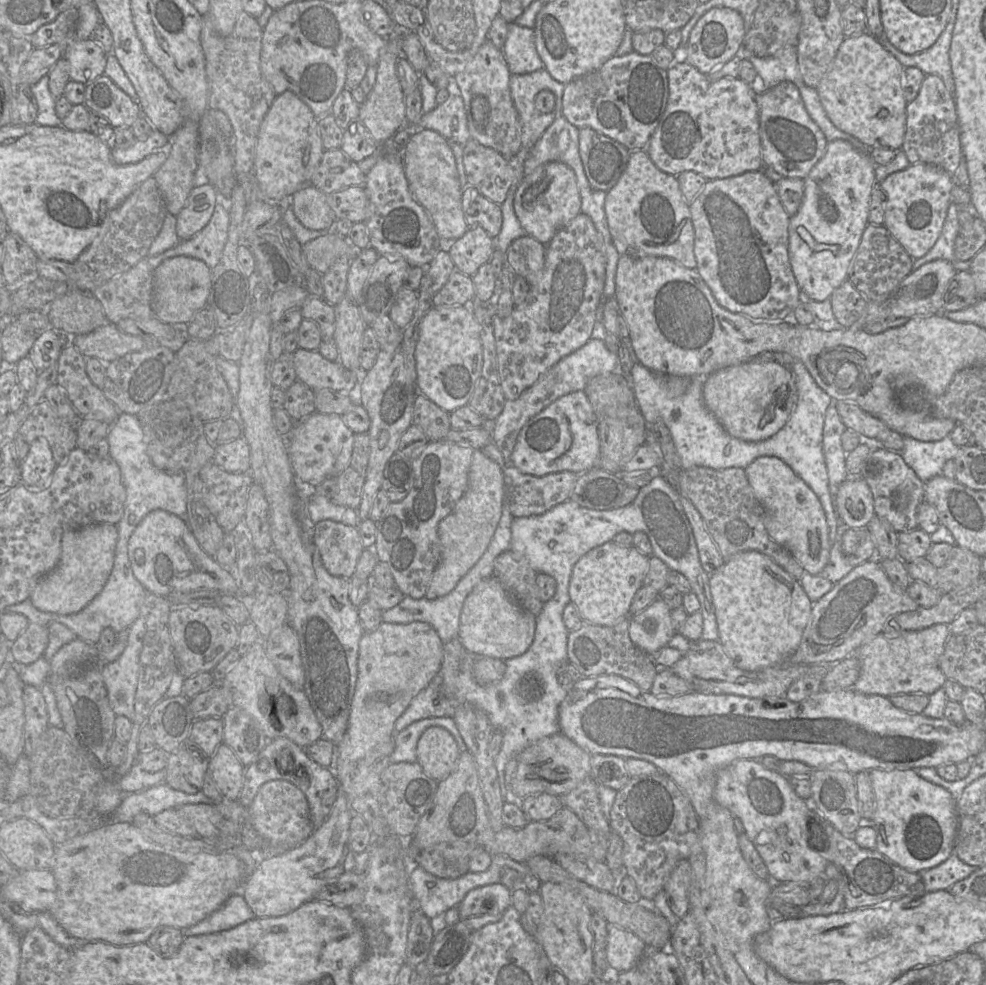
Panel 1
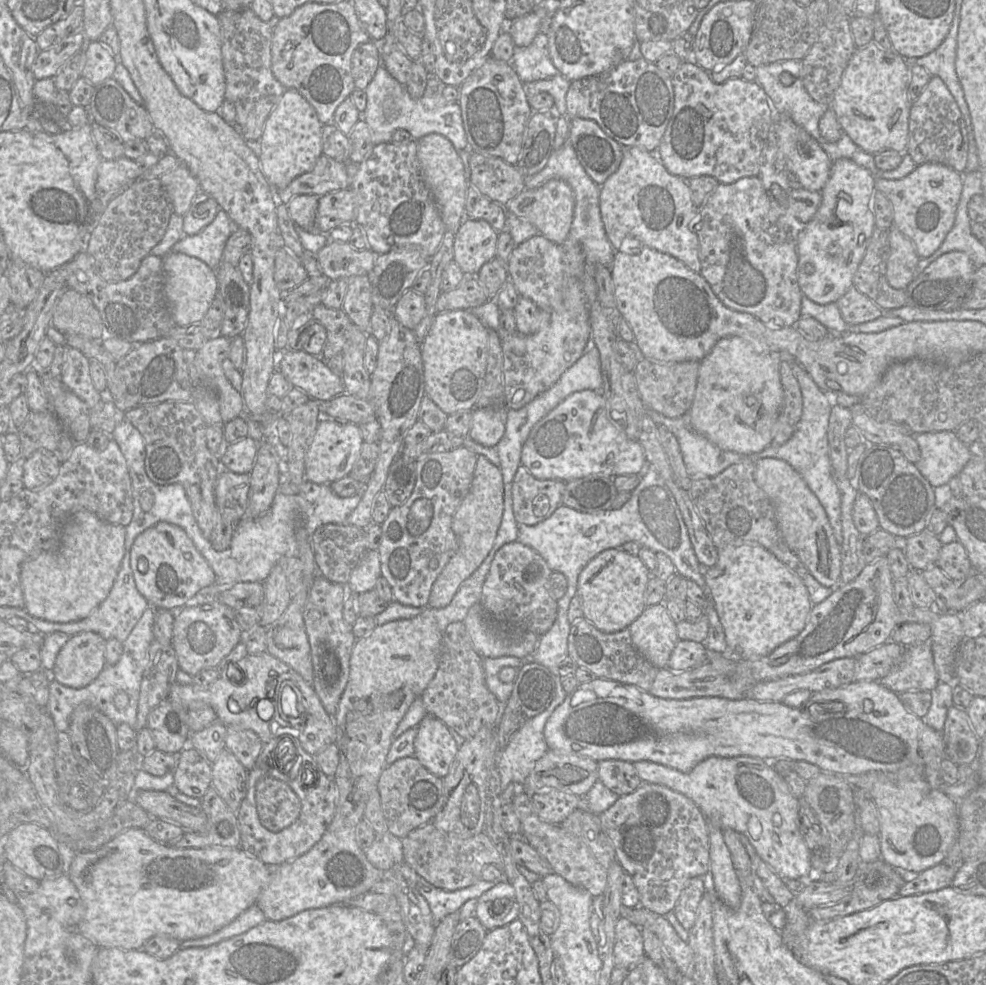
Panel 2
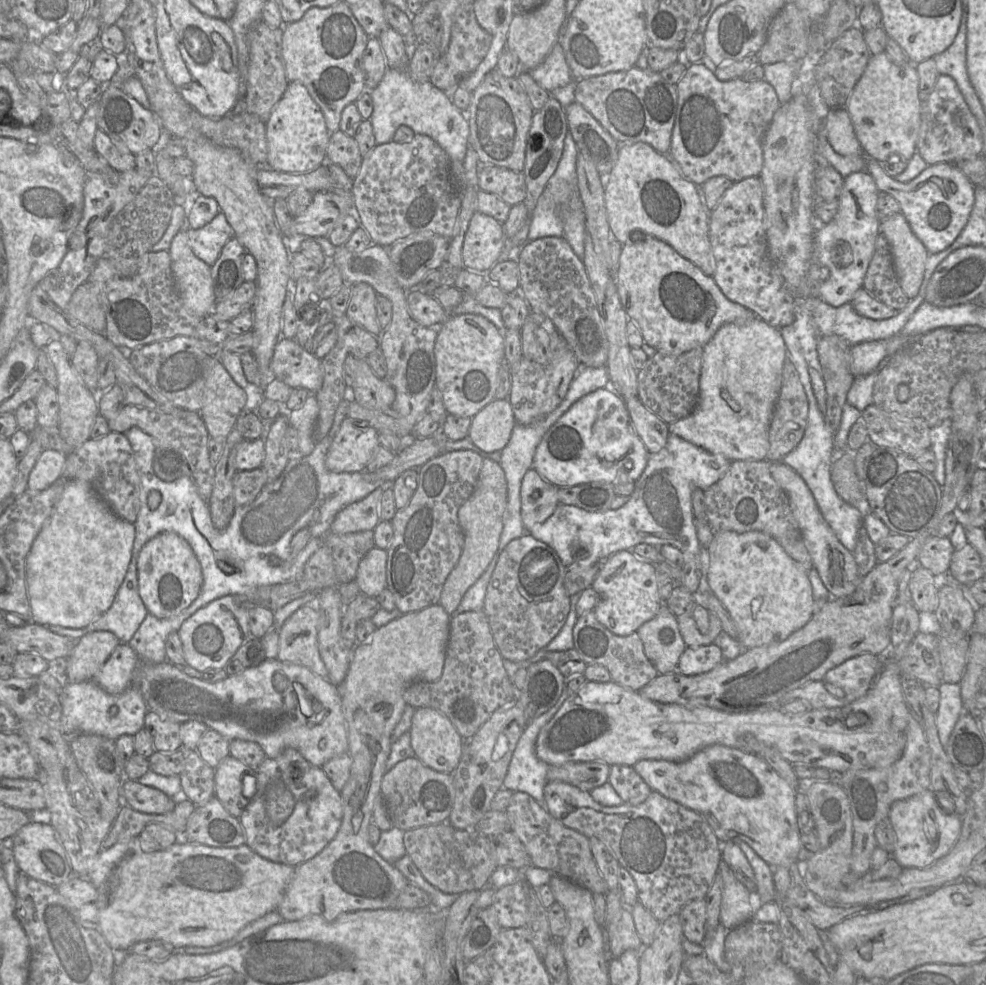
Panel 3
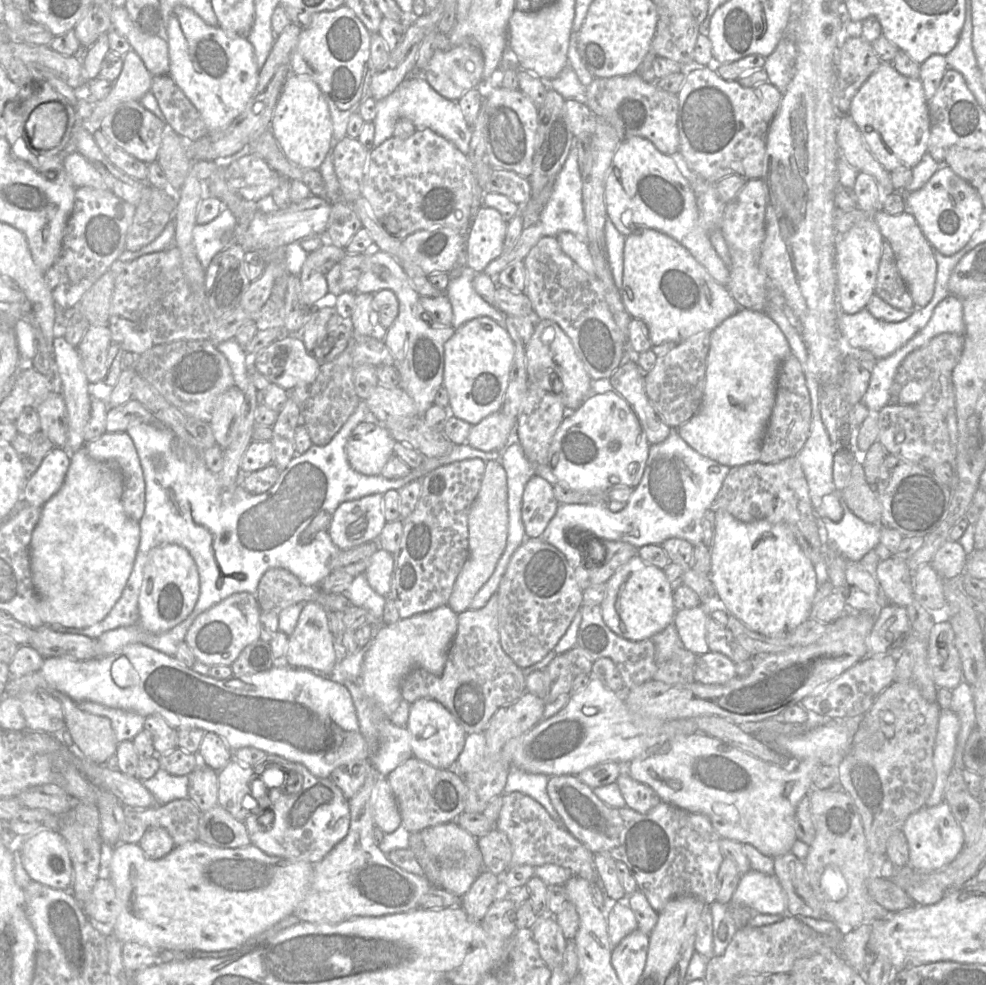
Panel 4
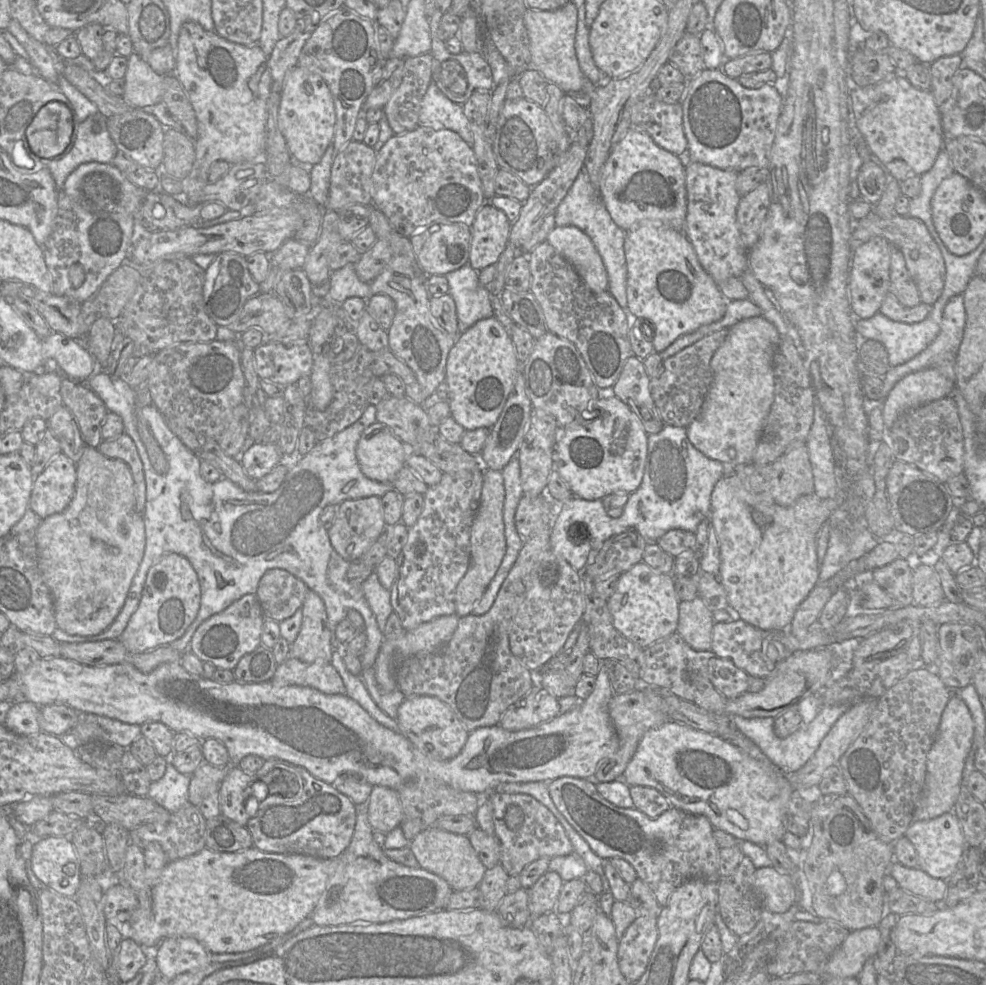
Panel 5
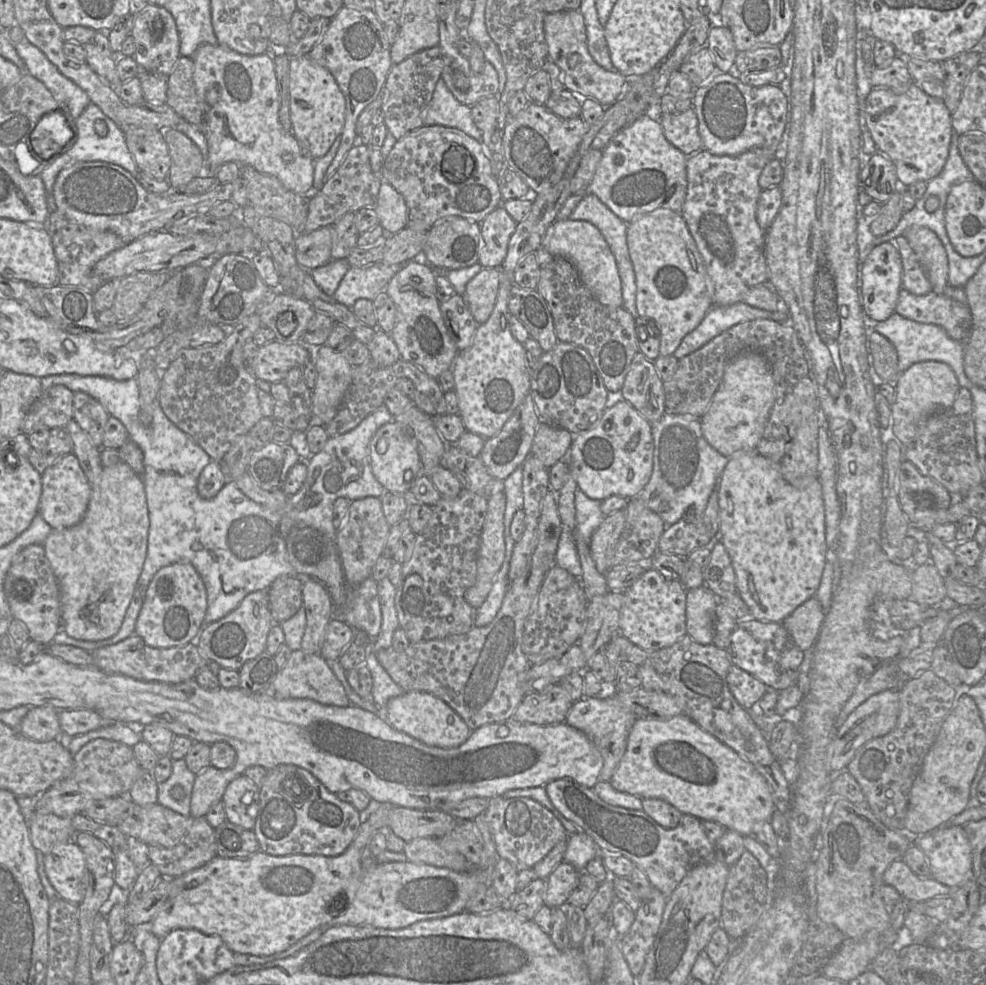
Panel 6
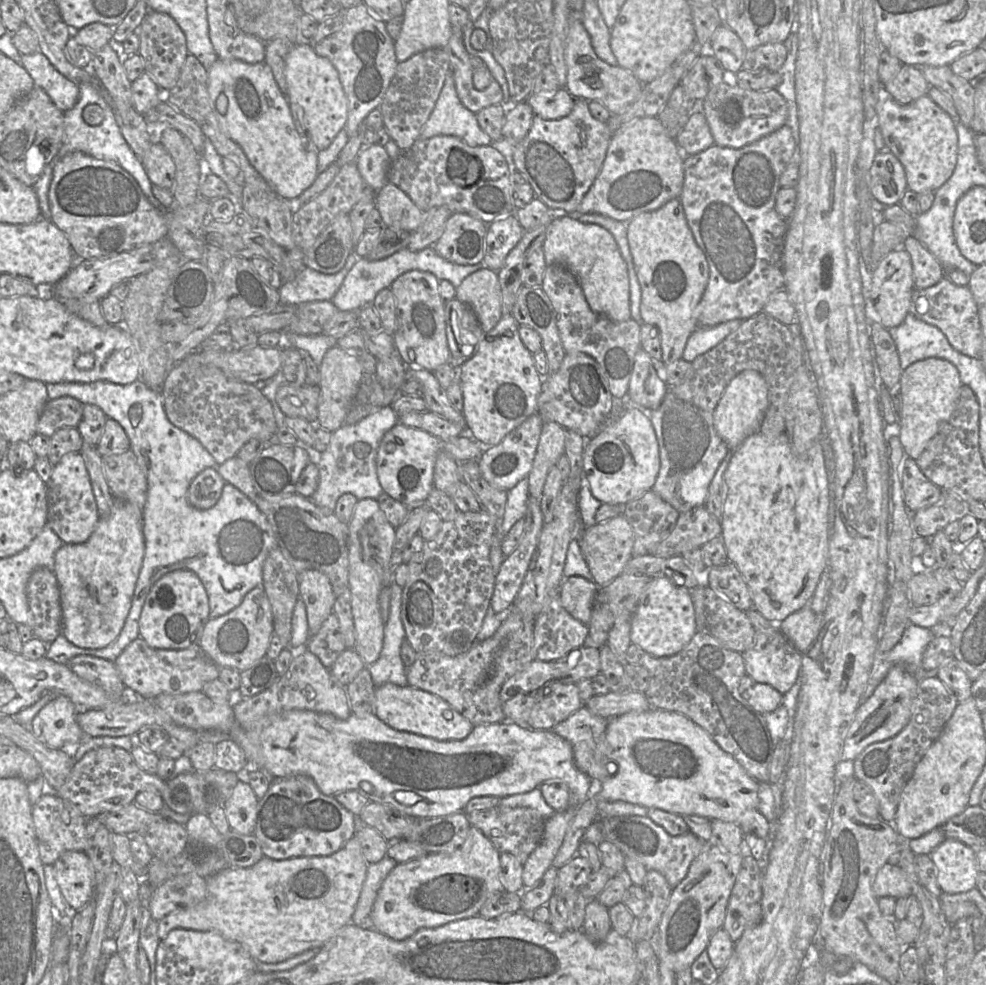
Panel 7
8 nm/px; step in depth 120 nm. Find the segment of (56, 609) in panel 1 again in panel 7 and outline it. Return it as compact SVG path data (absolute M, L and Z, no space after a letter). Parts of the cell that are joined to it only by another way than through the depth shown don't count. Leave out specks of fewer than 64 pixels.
M114 500L110 513L100 517L89 539L79 544L64 543L55 554L54 573L60 590L62 634L74 645L99 649L119 635L132 604L145 553L143 511L136 505Z

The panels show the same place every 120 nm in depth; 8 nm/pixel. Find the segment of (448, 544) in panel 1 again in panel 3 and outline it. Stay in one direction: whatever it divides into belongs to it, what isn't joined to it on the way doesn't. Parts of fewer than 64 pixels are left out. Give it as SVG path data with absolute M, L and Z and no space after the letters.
M484 458L476 488L458 510L459 524L464 533L464 547L458 562L445 580L439 600L439 604L449 615L457 609L466 591L484 573L497 552L507 499L507 480L503 468L500 463Z

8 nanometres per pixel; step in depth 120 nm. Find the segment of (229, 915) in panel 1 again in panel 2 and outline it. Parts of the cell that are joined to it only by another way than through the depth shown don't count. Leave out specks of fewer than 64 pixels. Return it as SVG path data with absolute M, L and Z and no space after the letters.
M254 904L243 911L230 924L221 928L217 932L202 938L180 941L179 949L211 946L223 940L243 934L265 921L266 917L264 913L256 904Z

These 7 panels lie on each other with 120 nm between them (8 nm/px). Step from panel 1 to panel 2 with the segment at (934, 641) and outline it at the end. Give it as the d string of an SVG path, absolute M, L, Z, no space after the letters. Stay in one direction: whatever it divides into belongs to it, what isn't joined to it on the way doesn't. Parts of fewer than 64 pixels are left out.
M930 642L905 647L898 663L879 682L897 694L913 690L931 692L939 680Z

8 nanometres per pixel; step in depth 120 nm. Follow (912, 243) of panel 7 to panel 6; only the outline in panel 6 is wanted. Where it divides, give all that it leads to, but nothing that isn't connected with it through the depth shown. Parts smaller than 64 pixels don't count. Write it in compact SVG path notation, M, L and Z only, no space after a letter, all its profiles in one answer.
M904 236L894 240L902 261L902 289L915 295L924 295L932 291L931 283L916 253Z

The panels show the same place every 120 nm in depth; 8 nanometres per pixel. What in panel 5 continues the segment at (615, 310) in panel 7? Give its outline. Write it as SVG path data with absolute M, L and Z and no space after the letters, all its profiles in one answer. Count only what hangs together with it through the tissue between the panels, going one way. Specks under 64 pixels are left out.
M556 226L546 240L571 263L593 292L608 291L608 276L603 261L583 231L575 226Z

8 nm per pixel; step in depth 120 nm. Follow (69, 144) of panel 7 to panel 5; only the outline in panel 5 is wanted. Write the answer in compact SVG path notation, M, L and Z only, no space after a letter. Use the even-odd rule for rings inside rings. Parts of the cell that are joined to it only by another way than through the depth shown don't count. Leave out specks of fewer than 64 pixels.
M98 112L81 122L73 149L62 159L51 161L46 166L55 181L58 195L63 192L66 178L79 165L88 162L112 163L118 149L107 130L106 121L107 118ZM94 123L99 124L101 132L93 132Z

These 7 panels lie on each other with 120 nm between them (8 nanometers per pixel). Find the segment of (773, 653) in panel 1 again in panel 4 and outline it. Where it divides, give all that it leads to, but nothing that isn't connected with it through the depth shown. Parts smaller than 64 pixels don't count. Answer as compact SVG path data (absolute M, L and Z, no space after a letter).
M723 509L715 510L712 539L710 579L722 606L750 630L774 637L789 633L811 617L817 592L817 577L813 563L804 554L793 532L785 525L766 520L744 523Z

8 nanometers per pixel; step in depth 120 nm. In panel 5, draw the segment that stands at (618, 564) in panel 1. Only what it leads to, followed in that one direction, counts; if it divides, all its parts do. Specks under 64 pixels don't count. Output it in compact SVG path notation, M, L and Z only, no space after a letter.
M642 561L619 576L614 593L607 599L615 629L643 649L676 633L679 603L672 575L656 573Z

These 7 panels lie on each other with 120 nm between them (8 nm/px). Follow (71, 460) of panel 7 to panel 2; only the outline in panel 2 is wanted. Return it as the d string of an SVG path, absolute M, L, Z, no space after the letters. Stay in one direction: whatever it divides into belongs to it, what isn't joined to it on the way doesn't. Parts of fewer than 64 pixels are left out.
M43 448L38 449L24 464L24 487L31 491L45 488L57 477L60 465L52 452Z

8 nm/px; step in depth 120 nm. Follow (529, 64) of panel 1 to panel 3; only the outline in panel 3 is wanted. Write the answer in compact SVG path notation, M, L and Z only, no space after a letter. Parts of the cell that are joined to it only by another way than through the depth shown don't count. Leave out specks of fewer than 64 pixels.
M559 42L554 45L552 51L540 65L538 65L534 69L527 71L529 72L533 80L547 92L550 92L558 87L563 87L569 84L572 80L578 81L577 79L573 79L572 77L570 68L565 59L563 48Z

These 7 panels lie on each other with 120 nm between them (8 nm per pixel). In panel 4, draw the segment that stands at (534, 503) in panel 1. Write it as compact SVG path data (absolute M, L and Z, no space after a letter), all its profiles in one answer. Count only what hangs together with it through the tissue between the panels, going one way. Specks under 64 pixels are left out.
M534 474L526 484L522 498L521 517L527 538L541 537L559 504L553 485Z

